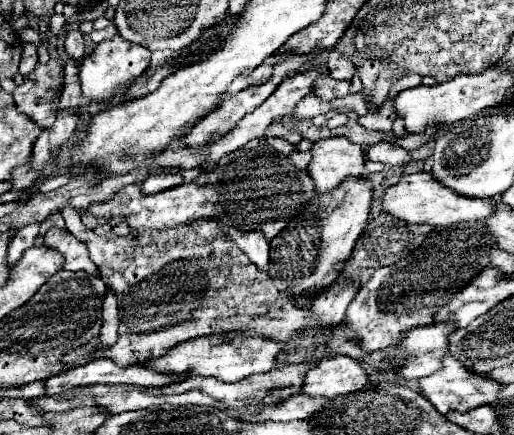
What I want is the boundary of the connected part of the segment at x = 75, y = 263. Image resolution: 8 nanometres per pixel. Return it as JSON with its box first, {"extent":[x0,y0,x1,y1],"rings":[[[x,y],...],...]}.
{"extent":[43,228,99,276],"rings":[[[51,228],[43,242],[55,250],[59,250],[65,256],[65,270],[79,272],[85,270],[87,274],[99,276],[99,268],[89,260],[89,252],[83,242],[79,242],[67,228]]]}

